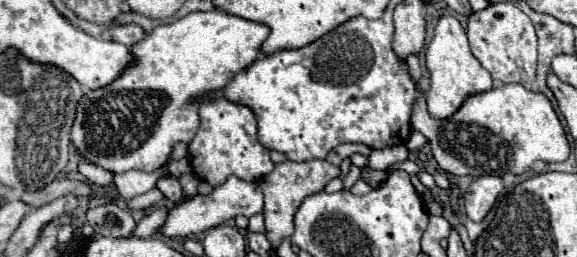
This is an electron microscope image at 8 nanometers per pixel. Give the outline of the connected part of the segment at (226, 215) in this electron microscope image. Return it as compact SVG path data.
M230 176L224 184L216 186L208 196L198 194L192 200L172 208L166 224L162 226L162 234L172 236L172 238L186 238L190 234L198 234L198 232L210 230L218 224L224 224L226 220L232 220L240 214L250 218L252 214L258 214L258 212L262 212L262 190L260 190L260 186L256 182L244 182L238 176Z

